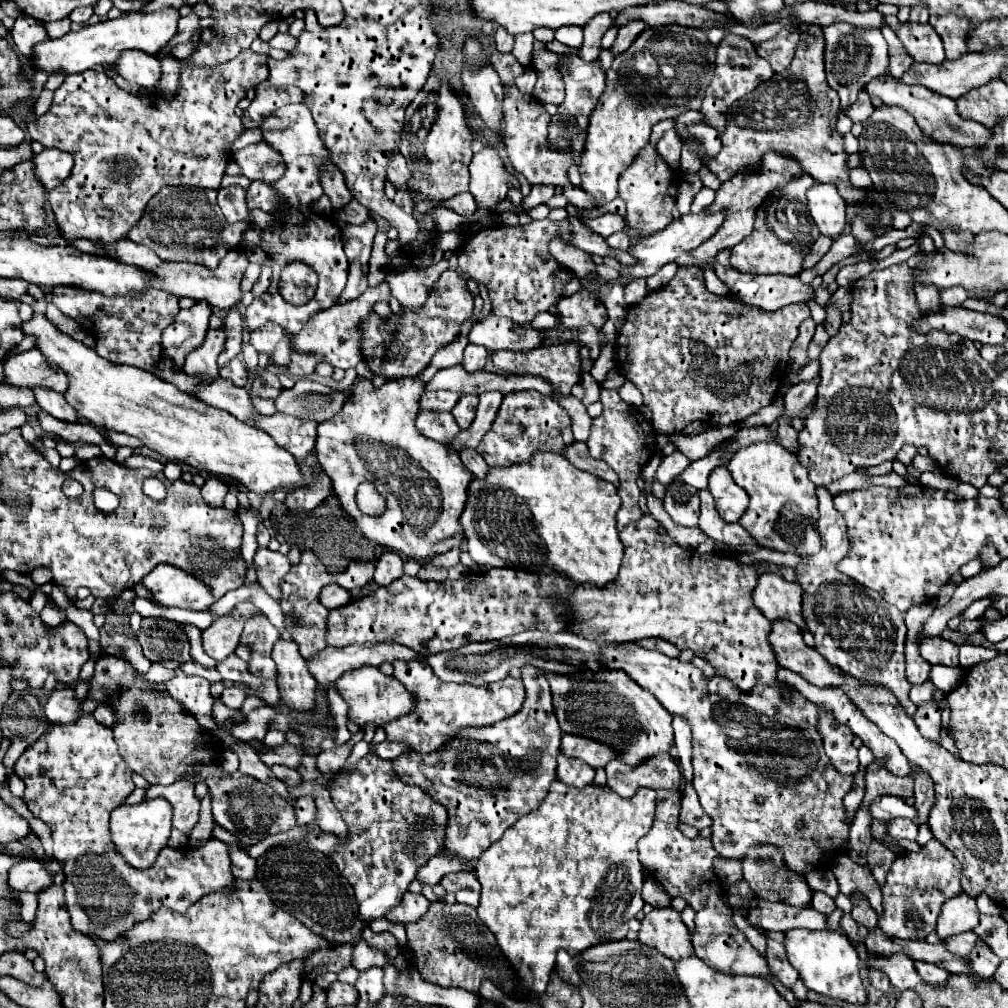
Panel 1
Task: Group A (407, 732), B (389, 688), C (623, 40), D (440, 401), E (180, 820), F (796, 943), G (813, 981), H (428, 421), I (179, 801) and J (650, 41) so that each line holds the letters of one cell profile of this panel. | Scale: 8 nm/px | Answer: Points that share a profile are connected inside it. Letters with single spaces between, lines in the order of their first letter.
A
B
C
D
E I
F G
H
J

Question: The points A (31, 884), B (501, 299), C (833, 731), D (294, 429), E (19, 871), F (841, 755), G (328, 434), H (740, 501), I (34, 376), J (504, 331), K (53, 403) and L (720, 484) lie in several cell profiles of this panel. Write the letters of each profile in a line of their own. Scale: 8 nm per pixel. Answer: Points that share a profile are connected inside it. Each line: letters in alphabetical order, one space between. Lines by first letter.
A E
B
C F
D
G
H L
I
J
K

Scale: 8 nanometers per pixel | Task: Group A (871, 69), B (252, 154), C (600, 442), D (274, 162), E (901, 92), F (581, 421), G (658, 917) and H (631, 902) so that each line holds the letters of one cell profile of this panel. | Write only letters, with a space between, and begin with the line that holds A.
A
B D
C
E
F
G
H

